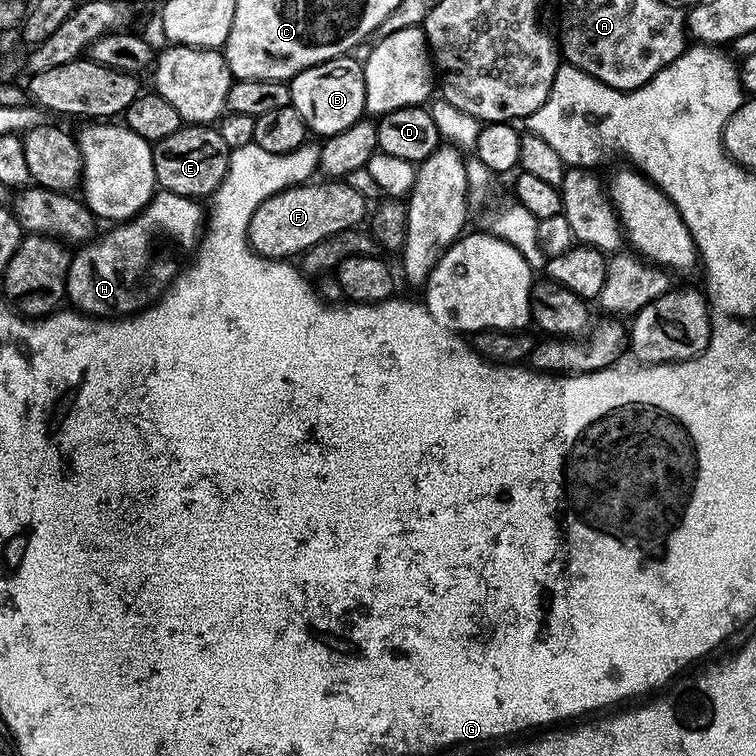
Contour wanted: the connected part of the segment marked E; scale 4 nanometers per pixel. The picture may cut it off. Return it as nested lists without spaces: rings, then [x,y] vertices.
[[[184,124],[170,138],[162,138],[153,147],[156,183],[165,192],[193,198],[211,197],[226,178],[230,149],[222,139],[219,127],[207,124]]]

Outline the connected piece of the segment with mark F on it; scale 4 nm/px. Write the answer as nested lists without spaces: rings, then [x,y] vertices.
[[[305,182],[295,188],[287,188],[285,192],[275,192],[250,218],[248,223],[248,243],[257,256],[264,256],[267,260],[284,260],[296,258],[313,248],[318,242],[330,238],[339,232],[347,232],[365,223],[370,212],[369,201],[358,194],[346,182],[324,182],[328,184],[316,184],[317,182]]]

